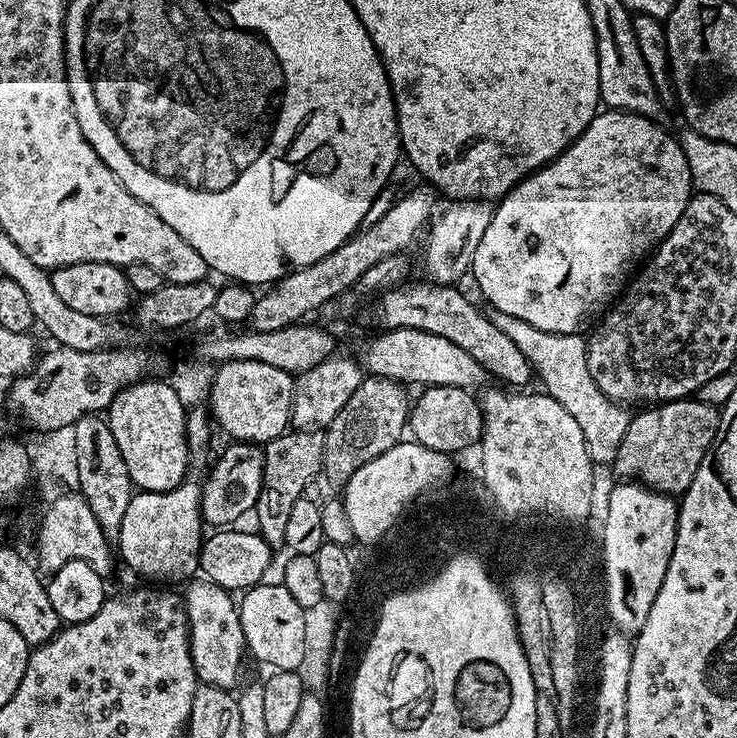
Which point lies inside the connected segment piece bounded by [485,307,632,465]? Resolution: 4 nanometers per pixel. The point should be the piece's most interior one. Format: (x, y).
(560, 360)

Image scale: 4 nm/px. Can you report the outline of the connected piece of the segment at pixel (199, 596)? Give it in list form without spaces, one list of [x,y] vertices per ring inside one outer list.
[[[196,578],[188,585],[188,589],[183,589],[182,599],[184,613],[188,616],[188,645],[196,679],[201,685],[213,684],[216,688],[235,689],[236,679],[240,676],[240,663],[244,656],[246,660],[246,645],[237,601],[233,593],[218,586],[213,580]]]

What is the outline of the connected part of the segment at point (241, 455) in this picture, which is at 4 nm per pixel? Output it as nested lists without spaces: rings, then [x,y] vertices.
[[[243,442],[229,443],[229,448],[216,460],[216,465],[208,472],[208,477],[200,484],[200,517],[205,525],[232,526],[235,520],[251,513],[258,502],[262,488],[264,469],[264,449],[258,444]]]

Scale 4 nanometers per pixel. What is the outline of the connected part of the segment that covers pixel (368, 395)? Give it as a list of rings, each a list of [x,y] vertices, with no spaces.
[[[365,375],[364,381],[350,394],[346,406],[334,414],[334,418],[323,429],[324,433],[324,467],[322,469],[323,479],[328,479],[330,483],[343,486],[347,484],[348,479],[358,470],[378,454],[386,454],[395,444],[401,443],[405,439],[406,429],[410,424],[410,396],[406,393],[405,385],[399,380],[392,380],[389,376]]]

